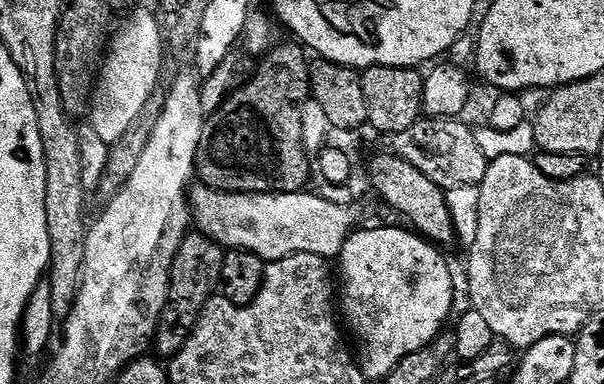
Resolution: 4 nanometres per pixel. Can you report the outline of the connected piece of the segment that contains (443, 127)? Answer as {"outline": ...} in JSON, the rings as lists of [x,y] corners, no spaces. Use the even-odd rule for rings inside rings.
{"outline":[[[423,117],[411,128],[395,134],[397,157],[417,167],[442,190],[465,185],[478,186],[486,177],[489,157],[485,155],[476,135],[463,121],[450,117]]]}

